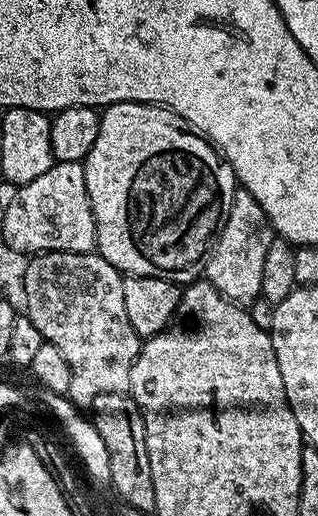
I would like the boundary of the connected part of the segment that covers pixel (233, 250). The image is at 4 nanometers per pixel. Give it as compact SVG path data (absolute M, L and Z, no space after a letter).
M238 189L231 197L231 213L227 213L223 233L218 237L215 249L209 253L204 278L233 303L248 305L255 302L261 298L263 261L274 237L267 213L263 213L263 205L259 205L251 193Z

